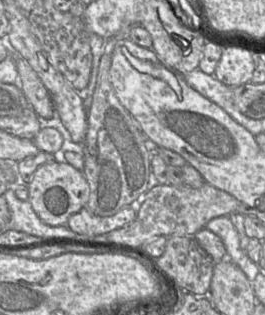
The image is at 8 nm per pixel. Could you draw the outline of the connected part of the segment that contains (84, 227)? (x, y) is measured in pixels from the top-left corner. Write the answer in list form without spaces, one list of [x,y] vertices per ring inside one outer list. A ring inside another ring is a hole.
[[[136,205],[122,208],[112,216],[101,217],[93,214],[87,207],[73,214],[66,225],[79,235],[97,236],[119,229],[136,218]]]

